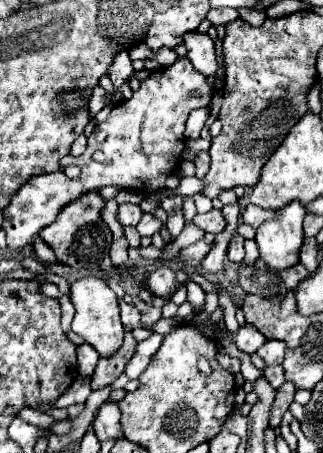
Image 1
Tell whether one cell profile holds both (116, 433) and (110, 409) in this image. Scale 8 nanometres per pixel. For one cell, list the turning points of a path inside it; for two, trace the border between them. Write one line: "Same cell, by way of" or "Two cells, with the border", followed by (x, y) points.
Same cell, by way of (110, 421)

